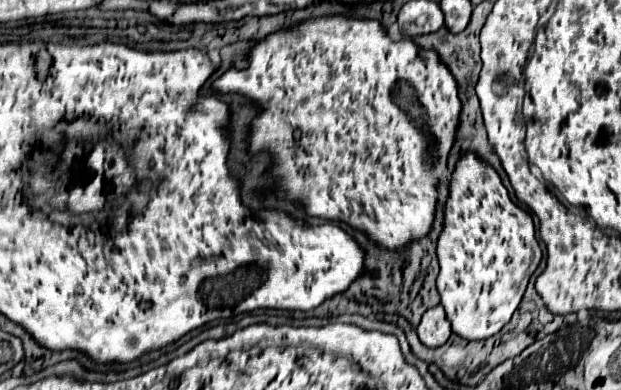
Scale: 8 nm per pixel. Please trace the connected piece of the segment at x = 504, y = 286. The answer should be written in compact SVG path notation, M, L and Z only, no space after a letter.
M472 152L462 156L452 174L450 198L444 210L444 232L438 238L438 292L452 324L452 332L466 340L486 340L500 332L518 308L528 280L540 264L540 258L542 252L534 236L532 216L510 200L500 176L488 164L484 164Z

